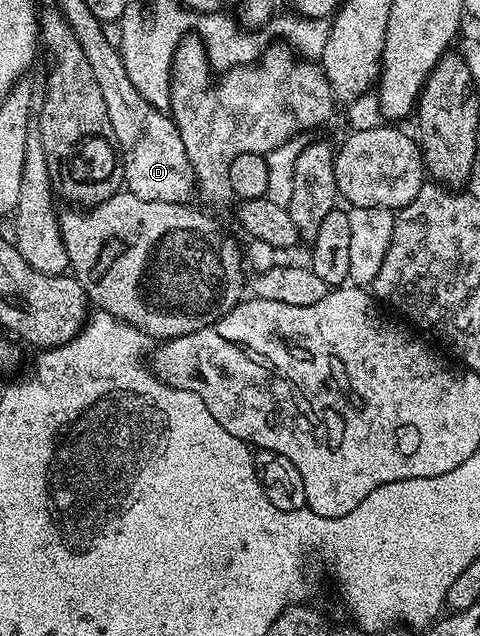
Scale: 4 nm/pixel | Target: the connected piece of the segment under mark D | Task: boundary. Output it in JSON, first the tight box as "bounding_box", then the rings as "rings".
{"bounding_box":[124,126,195,205],"rings":[[[177,126],[166,133],[150,129],[150,133],[138,139],[133,147],[134,154],[131,155],[126,169],[124,165],[124,177],[126,173],[126,181],[130,184],[126,185],[133,196],[143,197],[145,201],[163,201],[173,205],[189,202],[189,197],[195,196],[192,164],[185,154],[184,143]]]}

